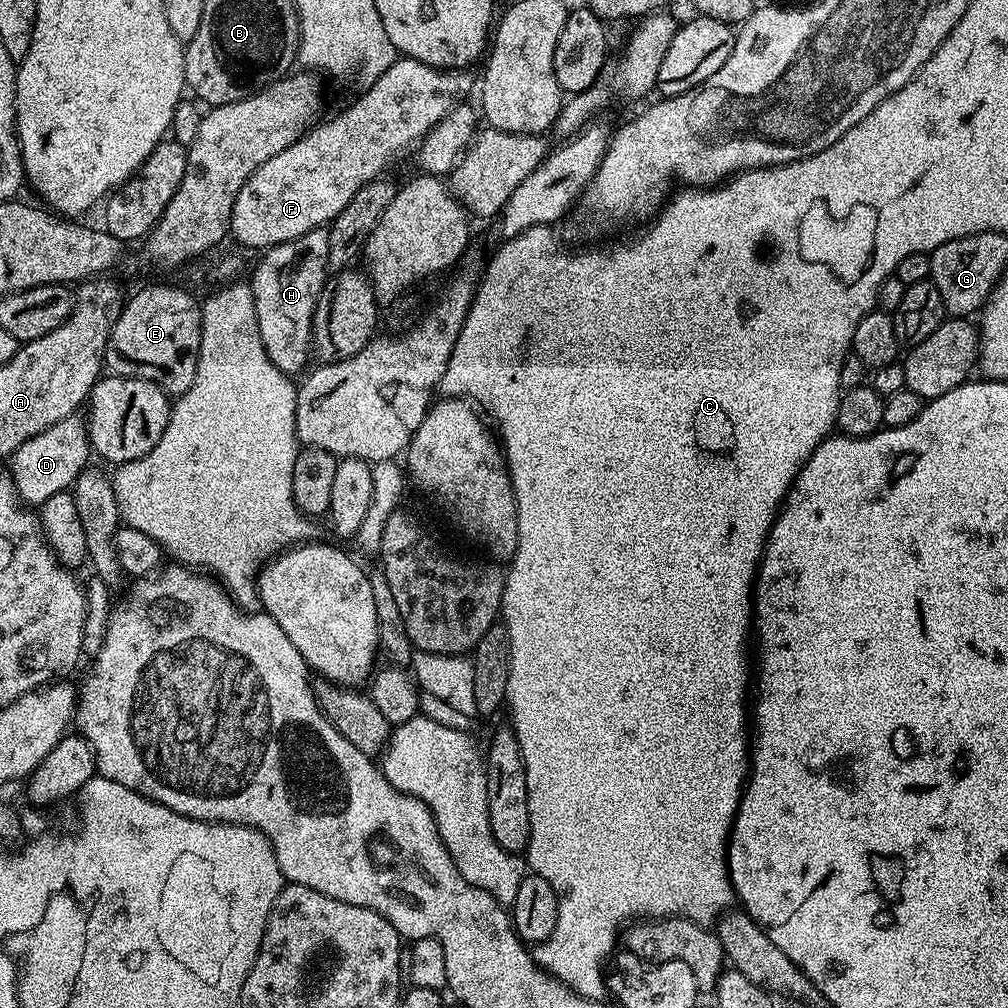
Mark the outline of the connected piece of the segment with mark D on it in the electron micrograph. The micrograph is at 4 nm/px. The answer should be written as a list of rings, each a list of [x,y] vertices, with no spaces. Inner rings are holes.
[[[73,414],[62,418],[62,422],[54,422],[54,426],[42,430],[42,434],[22,442],[19,450],[10,457],[10,479],[25,505],[39,506],[46,502],[46,498],[71,489],[77,477],[89,465],[88,456],[90,457],[90,445],[85,417]]]

